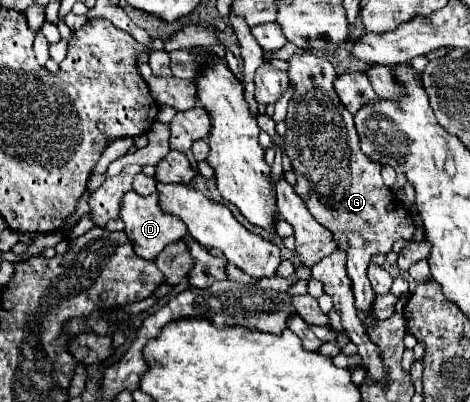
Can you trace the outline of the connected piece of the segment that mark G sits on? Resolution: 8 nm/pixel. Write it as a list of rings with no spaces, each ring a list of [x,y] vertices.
[[[294,54],[288,60],[288,76],[294,86],[294,96],[286,116],[286,156],[296,172],[294,190],[306,200],[314,192],[314,218],[332,232],[338,250],[346,252],[346,270],[352,280],[356,308],[366,314],[364,324],[374,324],[370,314],[370,302],[374,302],[374,290],[366,278],[370,258],[378,252],[390,252],[394,242],[410,240],[414,224],[410,212],[400,206],[396,194],[384,186],[380,176],[380,164],[370,162],[362,150],[354,128],[354,118],[342,106],[334,92],[334,66],[316,54]]]

